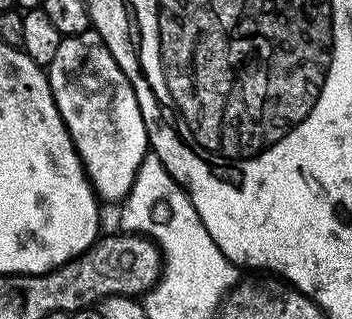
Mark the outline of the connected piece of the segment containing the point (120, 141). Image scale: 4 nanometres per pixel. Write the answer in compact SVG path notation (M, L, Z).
M91 30L75 36L63 36L60 50L56 50L56 58L52 58L48 66L48 75L54 101L60 110L60 118L82 160L82 168L90 180L90 187L94 189L99 201L125 200L132 190L136 170L140 170L140 162L150 148L150 139L144 126L144 114L140 114L140 102L136 102L136 94L124 70L120 70L116 58L112 58L100 34Z

